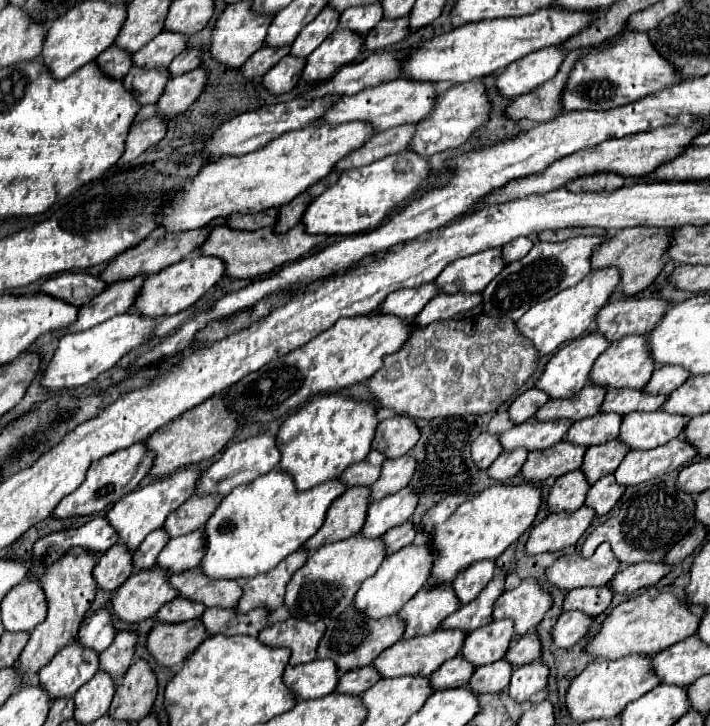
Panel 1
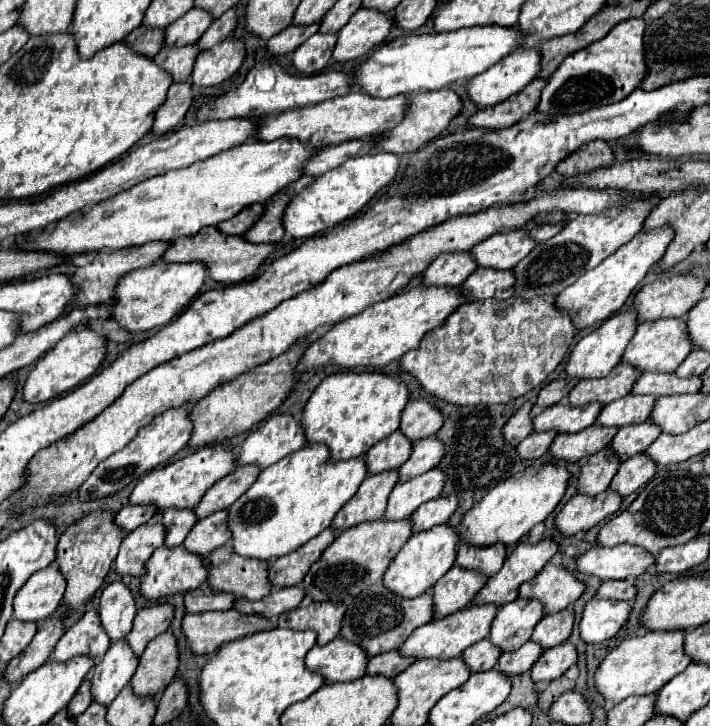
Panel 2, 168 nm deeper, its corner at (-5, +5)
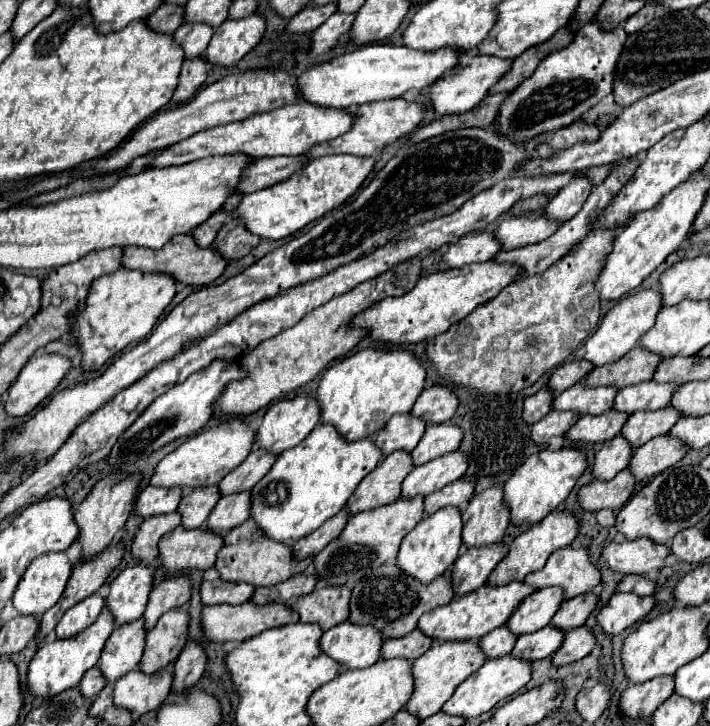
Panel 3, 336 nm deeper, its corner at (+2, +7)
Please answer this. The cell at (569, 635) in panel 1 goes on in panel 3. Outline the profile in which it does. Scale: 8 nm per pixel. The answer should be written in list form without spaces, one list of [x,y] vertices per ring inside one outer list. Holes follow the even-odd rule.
[[[614,593],[610,601],[598,611],[596,621],[604,633],[618,635],[634,621],[640,621],[652,607],[652,597],[638,597],[634,593]]]

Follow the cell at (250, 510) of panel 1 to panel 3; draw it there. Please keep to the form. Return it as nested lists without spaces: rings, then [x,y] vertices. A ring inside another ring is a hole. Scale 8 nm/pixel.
[[[318,425],[300,445],[282,451],[276,457],[276,463],[272,465],[272,469],[250,489],[250,519],[254,519],[256,527],[266,539],[292,545],[298,539],[316,531],[326,519],[334,517],[346,505],[348,497],[354,493],[358,483],[378,465],[380,459],[382,459],[382,453],[380,449],[376,449],[372,439],[344,443],[344,439],[336,435],[334,427]],[[280,493],[284,493],[284,499],[278,497]]]

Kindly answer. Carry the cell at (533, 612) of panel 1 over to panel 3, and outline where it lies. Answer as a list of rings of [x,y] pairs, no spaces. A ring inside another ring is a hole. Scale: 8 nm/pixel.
[[[564,547],[554,551],[544,569],[530,573],[524,583],[534,589],[562,587],[564,599],[572,599],[600,585],[600,571],[590,563],[584,547]]]

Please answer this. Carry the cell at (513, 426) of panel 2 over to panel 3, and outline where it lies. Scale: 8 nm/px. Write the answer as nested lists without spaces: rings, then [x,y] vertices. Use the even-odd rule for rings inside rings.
[[[544,387],[538,393],[534,393],[534,395],[530,395],[530,397],[524,399],[524,423],[534,425],[550,409],[552,409],[552,393],[548,391],[548,387]]]

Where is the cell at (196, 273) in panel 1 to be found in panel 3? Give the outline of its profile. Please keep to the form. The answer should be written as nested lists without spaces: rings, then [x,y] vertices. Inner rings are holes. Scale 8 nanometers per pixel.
[[[122,267],[96,279],[90,287],[86,309],[76,317],[76,323],[72,325],[76,343],[84,353],[84,369],[98,369],[104,361],[108,361],[130,343],[142,341],[152,331],[158,317],[170,305],[174,295],[176,279],[166,273],[142,273]]]

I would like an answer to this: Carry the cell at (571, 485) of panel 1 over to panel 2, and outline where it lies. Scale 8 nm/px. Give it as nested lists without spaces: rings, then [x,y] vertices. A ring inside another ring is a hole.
[[[601,449],[581,463],[581,475],[577,483],[579,493],[603,493],[615,473],[619,471],[619,455],[613,449]]]

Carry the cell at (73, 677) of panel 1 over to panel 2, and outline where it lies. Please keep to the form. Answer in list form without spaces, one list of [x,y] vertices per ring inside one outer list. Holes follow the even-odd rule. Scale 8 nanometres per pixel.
[[[97,609],[85,611],[81,619],[77,619],[59,639],[59,643],[53,649],[53,659],[55,661],[67,661],[75,655],[103,655],[109,649],[109,637],[99,625],[99,613]]]

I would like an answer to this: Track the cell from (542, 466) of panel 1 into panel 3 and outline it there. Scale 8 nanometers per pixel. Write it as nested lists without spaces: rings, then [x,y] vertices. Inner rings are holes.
[[[606,411],[596,417],[582,415],[564,437],[572,443],[586,443],[586,445],[604,443],[620,433],[626,419],[628,415],[618,413],[618,411]]]

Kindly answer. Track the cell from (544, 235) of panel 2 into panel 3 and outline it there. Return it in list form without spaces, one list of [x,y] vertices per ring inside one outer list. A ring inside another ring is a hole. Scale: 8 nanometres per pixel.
[[[580,177],[580,179],[574,179],[568,187],[564,187],[564,191],[560,191],[552,201],[550,205],[544,209],[546,217],[550,221],[560,221],[560,223],[566,223],[568,219],[572,219],[584,205],[586,197],[590,195],[592,191],[592,183],[586,179],[586,177]]]

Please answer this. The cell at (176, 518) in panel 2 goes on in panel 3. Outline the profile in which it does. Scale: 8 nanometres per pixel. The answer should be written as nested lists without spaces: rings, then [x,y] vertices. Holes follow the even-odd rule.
[[[208,487],[200,491],[184,491],[182,501],[176,509],[182,515],[182,527],[188,527],[188,529],[202,527],[218,499],[220,499],[218,487]]]

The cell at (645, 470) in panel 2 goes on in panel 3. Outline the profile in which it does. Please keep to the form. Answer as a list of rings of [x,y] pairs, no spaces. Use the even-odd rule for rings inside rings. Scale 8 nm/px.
[[[662,435],[638,447],[632,453],[628,469],[636,481],[644,481],[648,477],[662,473],[666,467],[674,465],[684,455],[686,455],[686,449],[680,443],[676,443],[676,439],[668,439]]]

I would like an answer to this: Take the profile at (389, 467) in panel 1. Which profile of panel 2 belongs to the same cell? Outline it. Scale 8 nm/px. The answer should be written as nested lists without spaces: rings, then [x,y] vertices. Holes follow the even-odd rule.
[[[435,435],[431,437],[425,437],[425,439],[419,439],[413,447],[413,453],[409,457],[409,461],[405,461],[401,467],[399,467],[399,483],[411,479],[411,477],[417,477],[421,473],[427,473],[429,469],[437,467],[439,461],[443,459],[443,441],[439,441]]]

